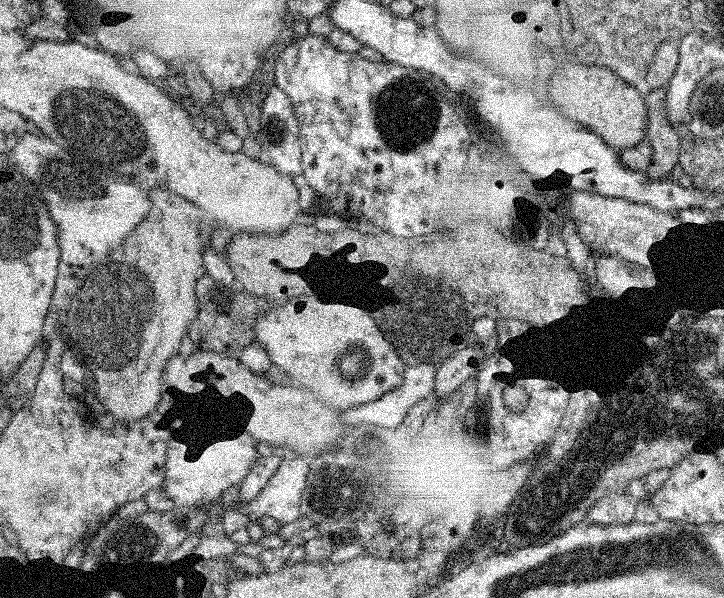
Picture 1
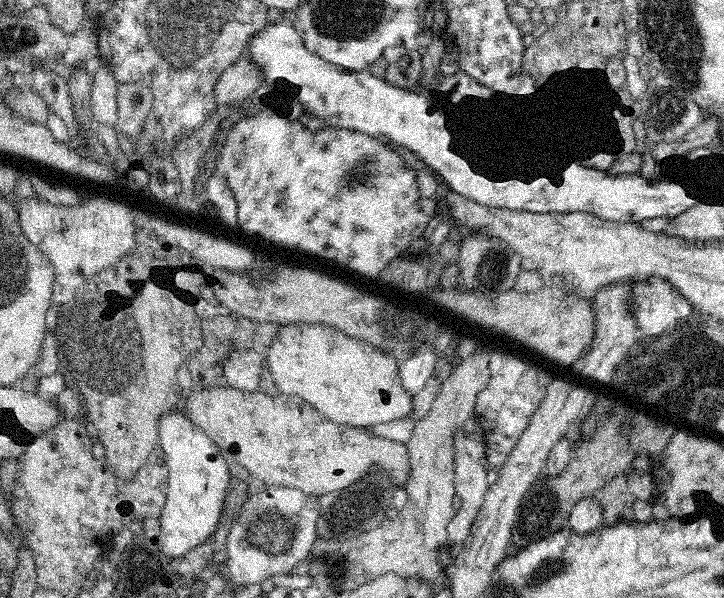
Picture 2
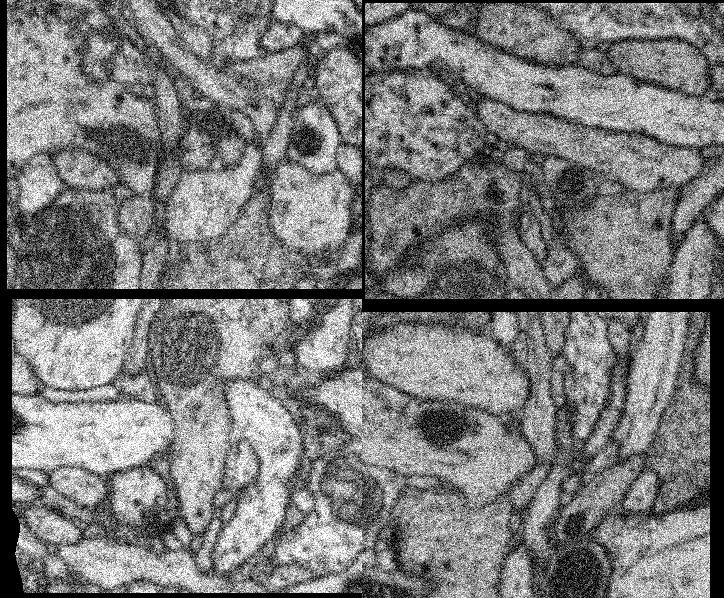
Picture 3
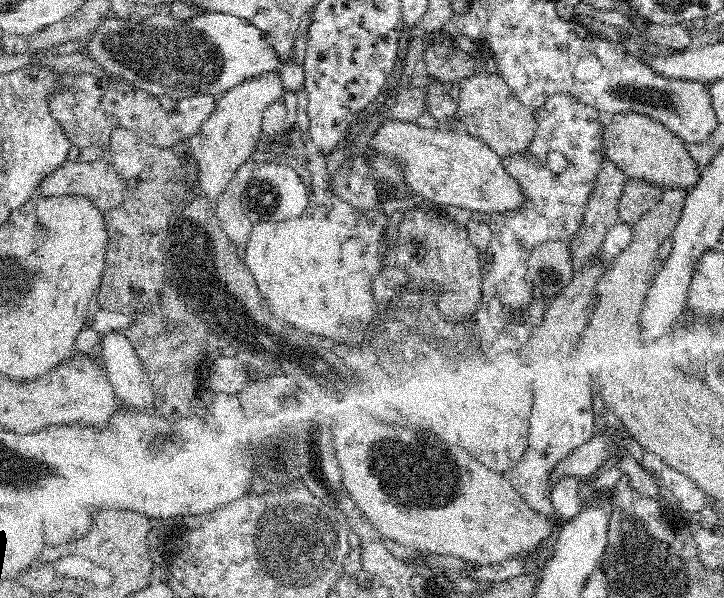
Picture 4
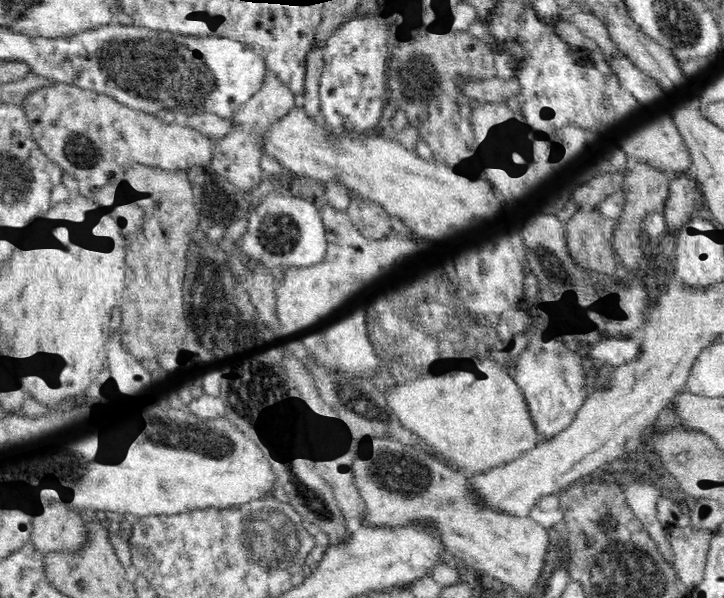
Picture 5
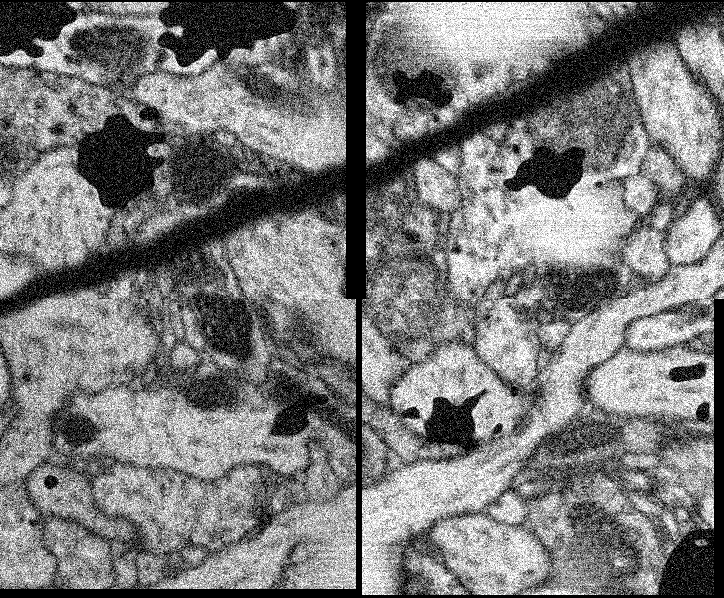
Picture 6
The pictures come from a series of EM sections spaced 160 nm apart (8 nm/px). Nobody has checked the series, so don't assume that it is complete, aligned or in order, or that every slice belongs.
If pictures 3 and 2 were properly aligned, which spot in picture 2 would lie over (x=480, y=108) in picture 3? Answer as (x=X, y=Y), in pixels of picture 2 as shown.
(x=426, y=185)

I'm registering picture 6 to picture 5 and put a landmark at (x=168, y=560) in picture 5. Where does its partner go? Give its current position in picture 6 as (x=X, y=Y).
(x=141, y=519)

